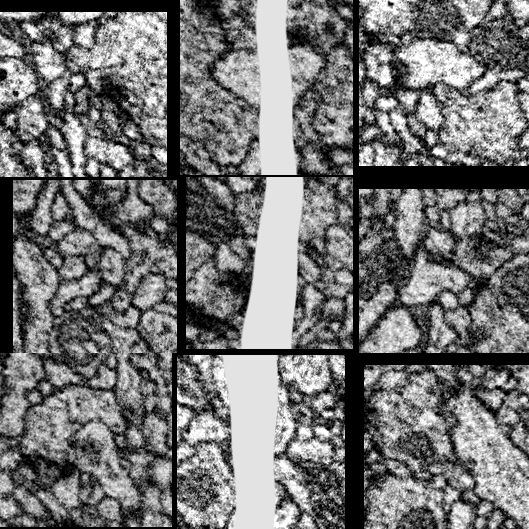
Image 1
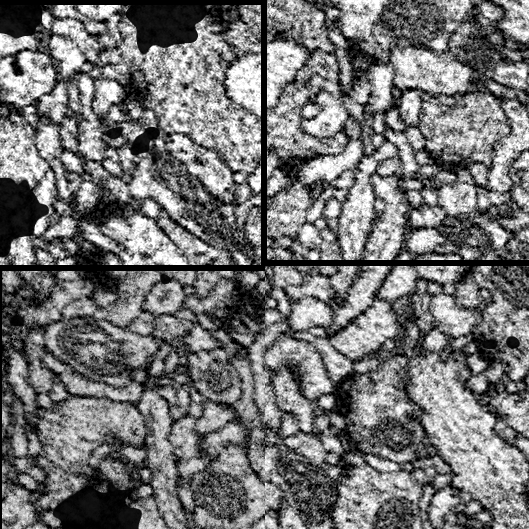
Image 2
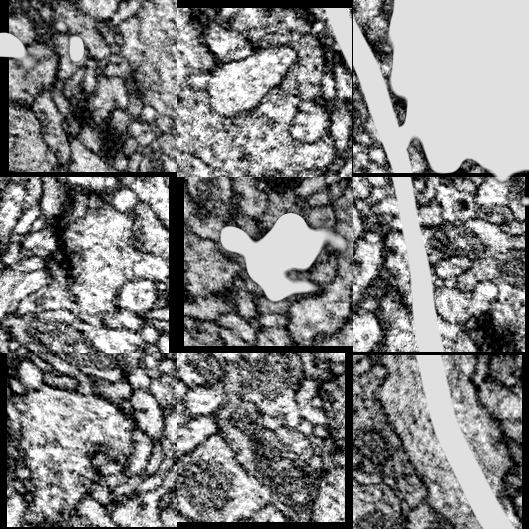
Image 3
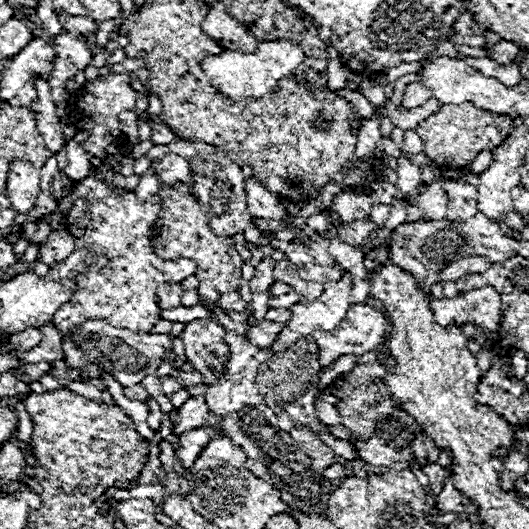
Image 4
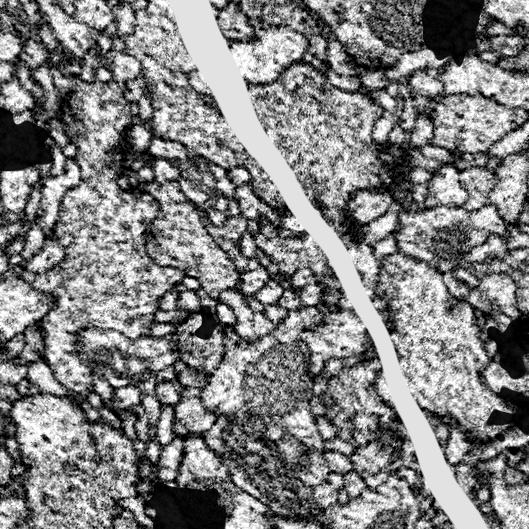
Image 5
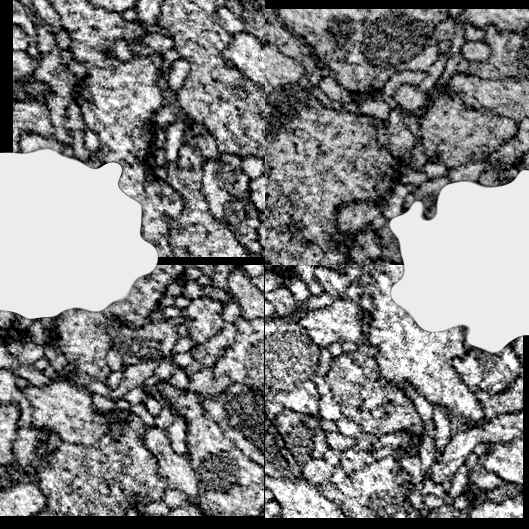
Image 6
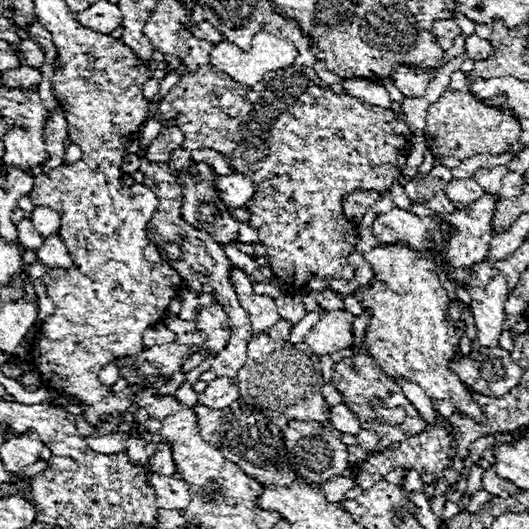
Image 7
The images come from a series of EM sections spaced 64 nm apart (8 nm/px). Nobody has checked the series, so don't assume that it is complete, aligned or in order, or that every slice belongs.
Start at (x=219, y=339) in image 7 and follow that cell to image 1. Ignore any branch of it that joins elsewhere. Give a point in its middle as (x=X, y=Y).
(x=183, y=382)

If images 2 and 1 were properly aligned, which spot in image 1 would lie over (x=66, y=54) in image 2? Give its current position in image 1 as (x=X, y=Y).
(x=48, y=61)

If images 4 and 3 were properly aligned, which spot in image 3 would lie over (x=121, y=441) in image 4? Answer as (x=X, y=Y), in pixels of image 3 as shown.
(x=114, y=444)

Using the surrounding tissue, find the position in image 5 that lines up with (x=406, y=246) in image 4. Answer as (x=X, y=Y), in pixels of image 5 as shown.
(x=418, y=239)

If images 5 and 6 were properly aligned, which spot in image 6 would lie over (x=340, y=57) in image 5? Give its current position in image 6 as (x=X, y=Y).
(x=335, y=85)

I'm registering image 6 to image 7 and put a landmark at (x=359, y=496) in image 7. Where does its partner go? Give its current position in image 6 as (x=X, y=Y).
(x=340, y=484)

